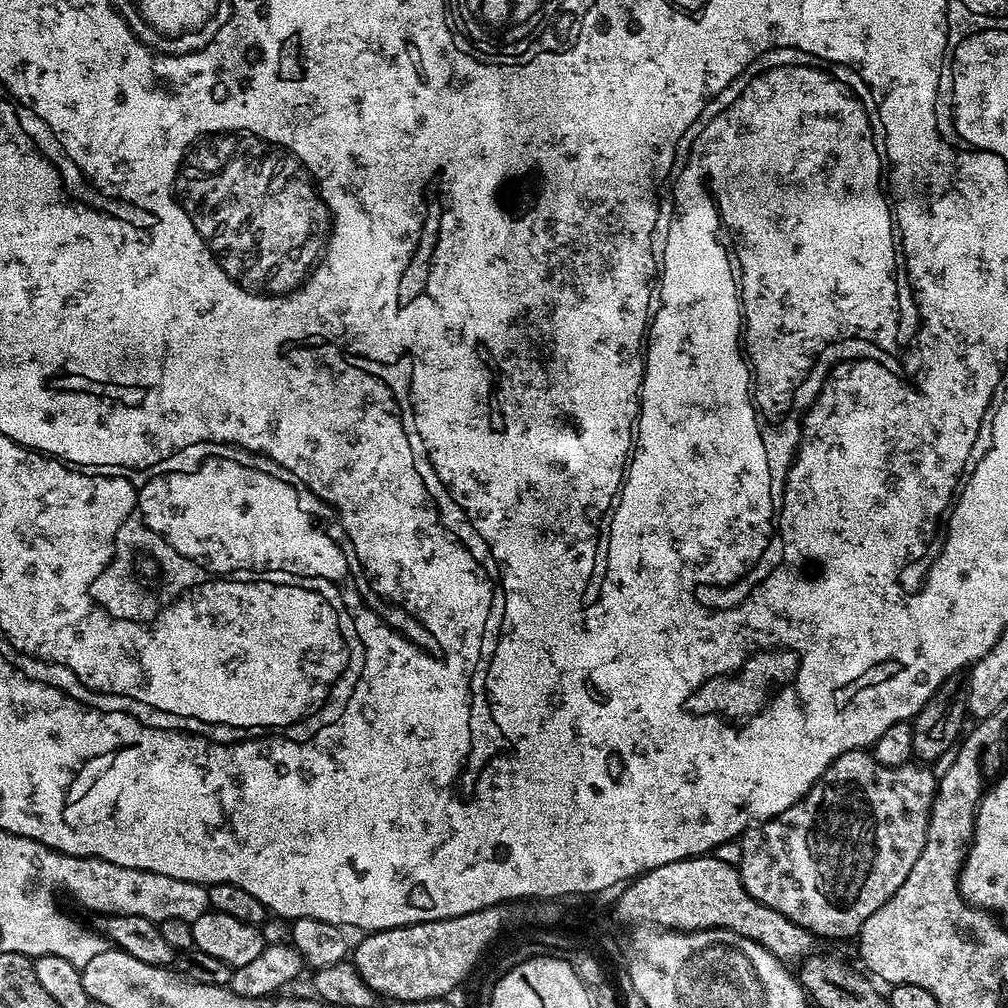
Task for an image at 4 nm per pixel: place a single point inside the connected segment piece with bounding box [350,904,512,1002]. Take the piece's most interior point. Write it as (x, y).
(423, 961)

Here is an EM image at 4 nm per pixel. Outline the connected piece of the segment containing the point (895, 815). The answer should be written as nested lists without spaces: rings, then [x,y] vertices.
[[[868,750],[842,754],[820,775],[812,789],[794,806],[790,806],[790,810],[778,814],[772,820],[748,828],[744,831],[744,835],[739,837],[742,858],[738,867],[742,886],[746,886],[750,898],[762,902],[762,906],[770,906],[770,910],[778,910],[778,914],[786,914],[790,922],[802,926],[815,937],[826,936],[832,940],[844,940],[847,936],[855,937],[859,933],[862,922],[866,922],[866,918],[870,918],[870,914],[874,914],[874,910],[883,906],[894,894],[894,890],[898,890],[898,886],[906,882],[906,874],[910,874],[914,862],[918,862],[918,854],[922,854],[922,846],[926,846],[928,819],[932,817],[932,803],[936,797],[937,787],[938,781],[931,767],[909,762],[897,768],[888,768],[885,764],[879,764],[875,755]]]

